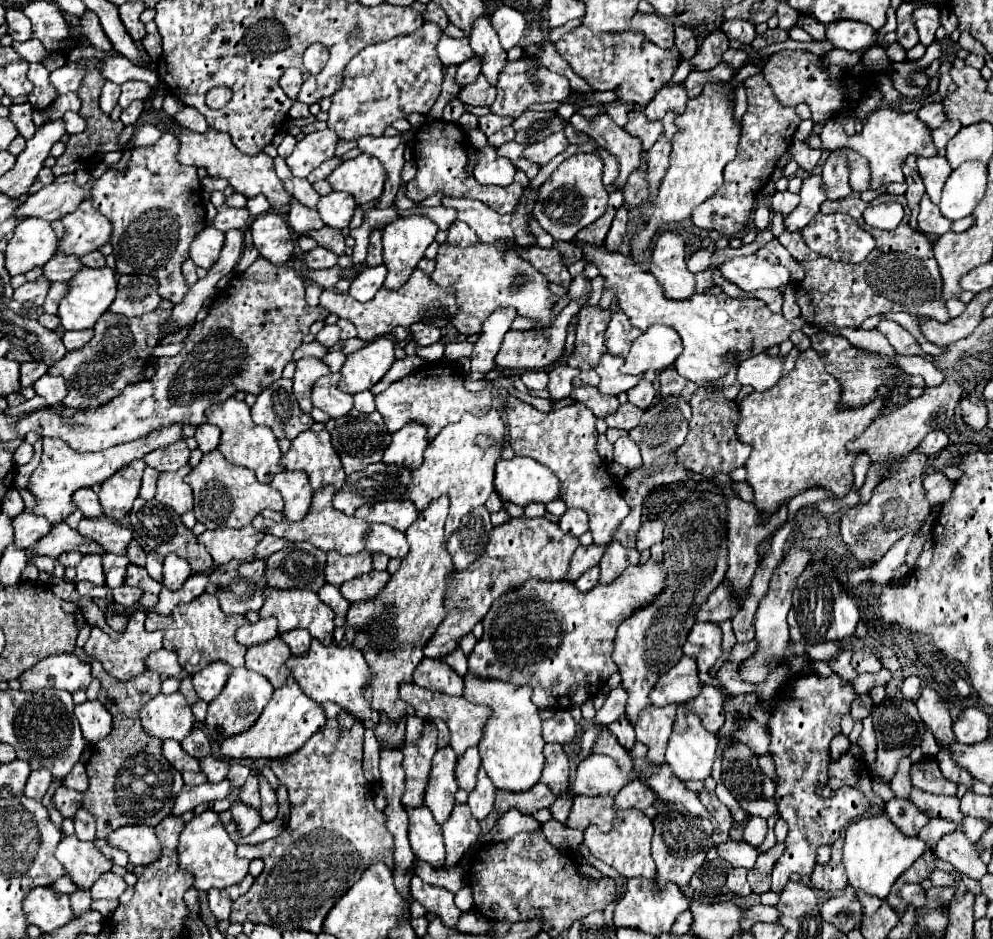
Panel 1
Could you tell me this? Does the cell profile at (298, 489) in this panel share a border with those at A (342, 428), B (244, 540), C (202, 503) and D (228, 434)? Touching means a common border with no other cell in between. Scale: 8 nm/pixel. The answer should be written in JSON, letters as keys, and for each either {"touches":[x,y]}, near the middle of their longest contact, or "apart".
{"A":"apart","B":"apart","C":{"touches":[280,494]},"D":{"touches":[275,474]}}

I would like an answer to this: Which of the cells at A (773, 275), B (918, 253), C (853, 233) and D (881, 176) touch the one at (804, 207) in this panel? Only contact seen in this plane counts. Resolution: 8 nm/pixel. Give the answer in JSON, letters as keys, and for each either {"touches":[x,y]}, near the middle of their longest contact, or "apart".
{"A":"apart","B":{"touches":[792,232]},"C":{"touches":[810,219]},"D":"apart"}

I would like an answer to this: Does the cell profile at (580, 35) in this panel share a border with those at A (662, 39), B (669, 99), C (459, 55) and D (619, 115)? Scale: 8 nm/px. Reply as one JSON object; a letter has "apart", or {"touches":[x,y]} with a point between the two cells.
{"A":{"touches":[651,40]},"B":{"touches":[655,94]},"C":"apart","D":{"touches":[624,102]}}

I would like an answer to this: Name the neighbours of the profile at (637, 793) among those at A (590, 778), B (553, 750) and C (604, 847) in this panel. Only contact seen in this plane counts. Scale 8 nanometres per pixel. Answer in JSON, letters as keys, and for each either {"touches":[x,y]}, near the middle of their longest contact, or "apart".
{"A":{"touches":[624,785]},"B":"apart","C":{"touches":[630,808]}}

